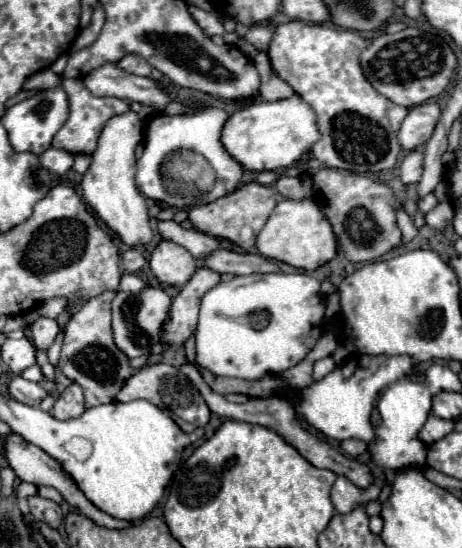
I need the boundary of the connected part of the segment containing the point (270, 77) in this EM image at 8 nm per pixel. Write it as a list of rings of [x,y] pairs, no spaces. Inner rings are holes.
[[[260,51],[254,59],[264,59],[264,63],[256,61],[256,69],[260,73],[260,91],[258,97],[264,101],[280,101],[280,99],[290,99],[294,95],[292,87],[284,83],[270,67],[270,59],[264,51]]]

